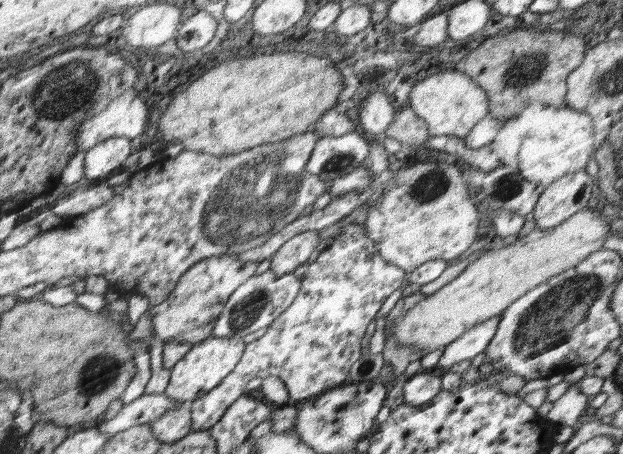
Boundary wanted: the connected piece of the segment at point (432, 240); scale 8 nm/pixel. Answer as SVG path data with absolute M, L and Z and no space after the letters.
M410 161L400 168L389 179L394 183L376 207L368 213L365 235L376 244L381 255L397 267L401 267L407 275L433 259L443 259L450 262L459 257L471 243L477 241L479 231L479 209L473 205L472 195L469 195L468 185L465 185L457 164L428 161Z

